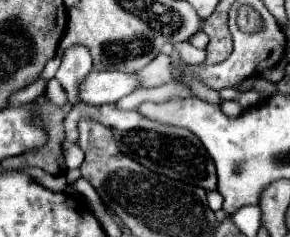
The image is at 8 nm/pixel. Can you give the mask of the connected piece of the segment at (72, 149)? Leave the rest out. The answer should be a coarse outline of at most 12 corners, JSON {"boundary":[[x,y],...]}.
{"boundary":[[64,141],[64,159],[68,169],[84,161],[84,153],[76,143]]}

